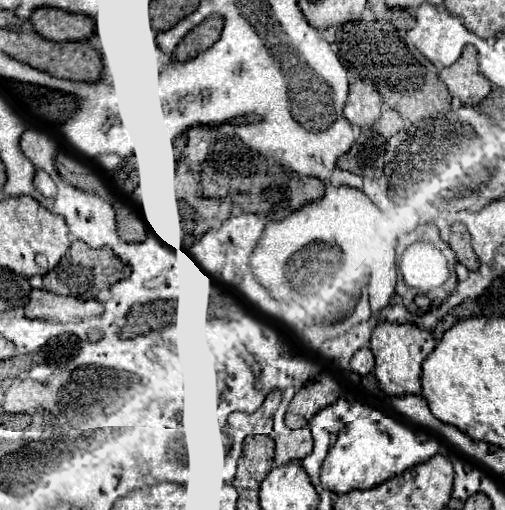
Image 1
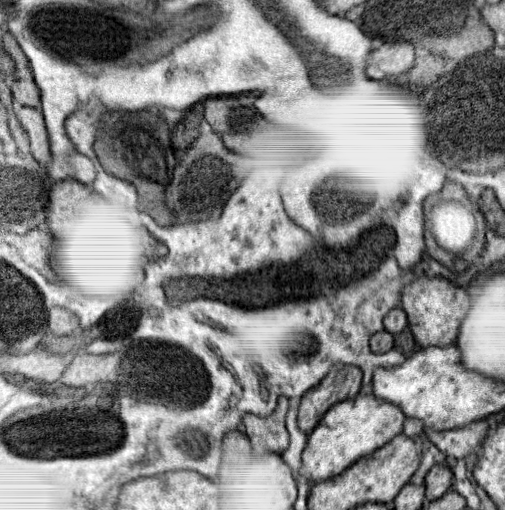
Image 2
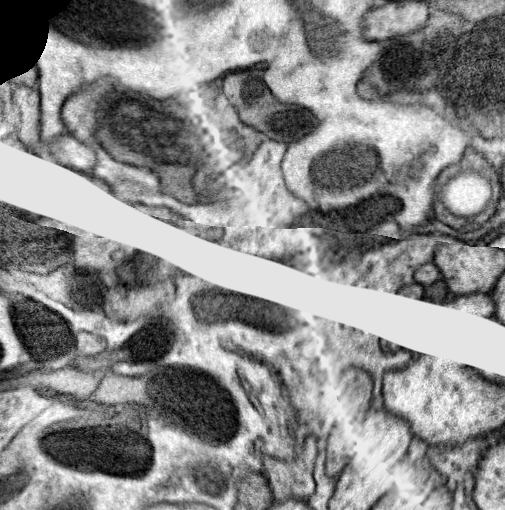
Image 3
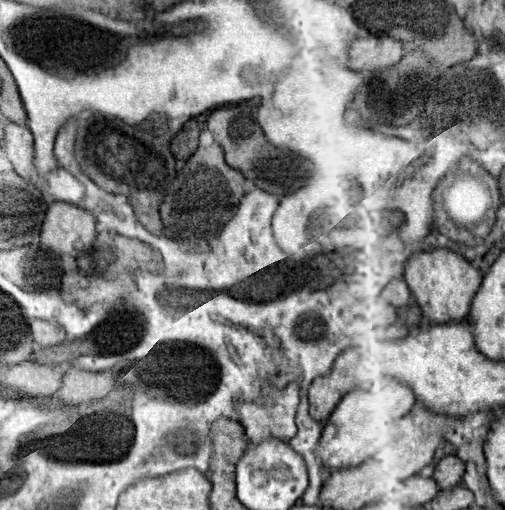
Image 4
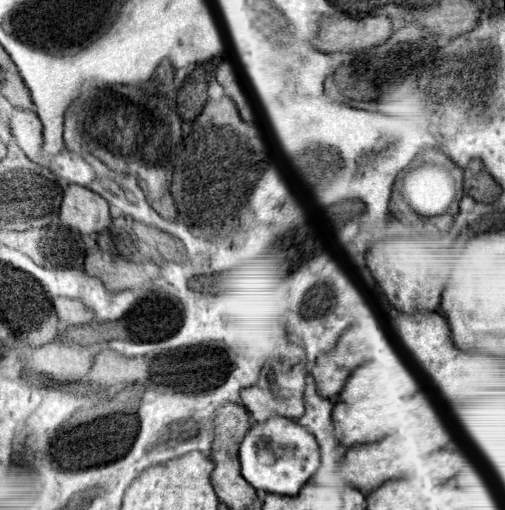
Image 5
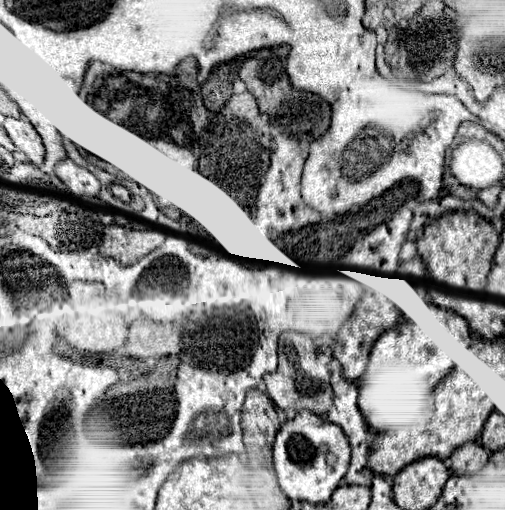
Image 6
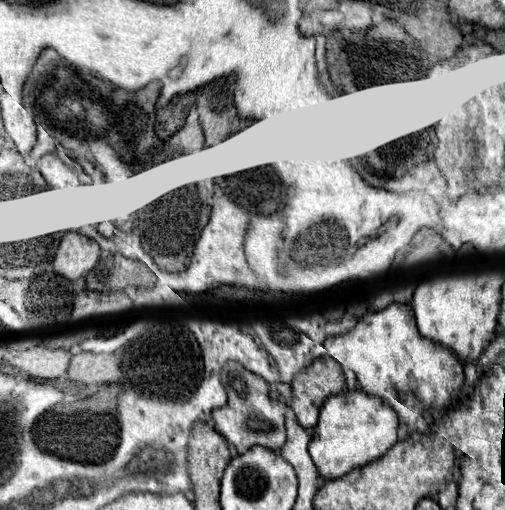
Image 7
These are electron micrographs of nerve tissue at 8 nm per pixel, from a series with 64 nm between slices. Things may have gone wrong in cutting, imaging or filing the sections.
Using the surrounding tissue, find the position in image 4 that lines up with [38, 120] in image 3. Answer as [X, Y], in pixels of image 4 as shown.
[34, 158]

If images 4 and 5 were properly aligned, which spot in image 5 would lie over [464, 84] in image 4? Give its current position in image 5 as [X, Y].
[464, 56]

